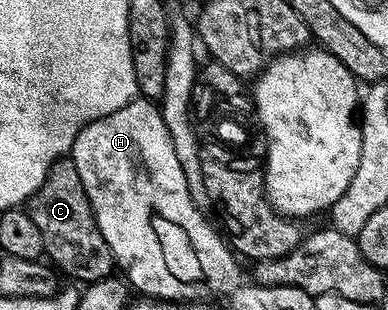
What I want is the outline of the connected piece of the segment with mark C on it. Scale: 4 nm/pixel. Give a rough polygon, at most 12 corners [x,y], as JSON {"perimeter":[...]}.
{"perimeter":[[72,158],[56,160],[27,211],[44,255],[90,284],[114,273]]}

